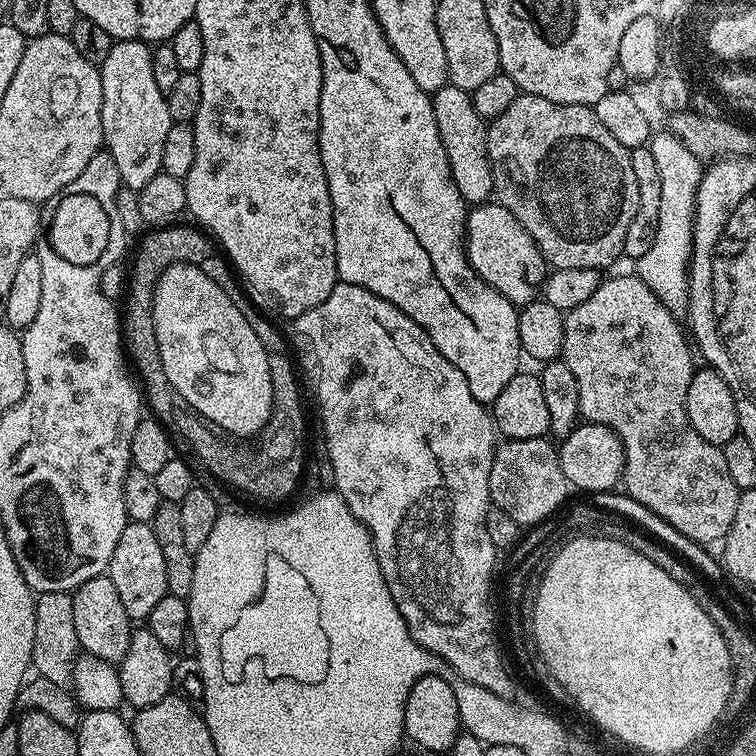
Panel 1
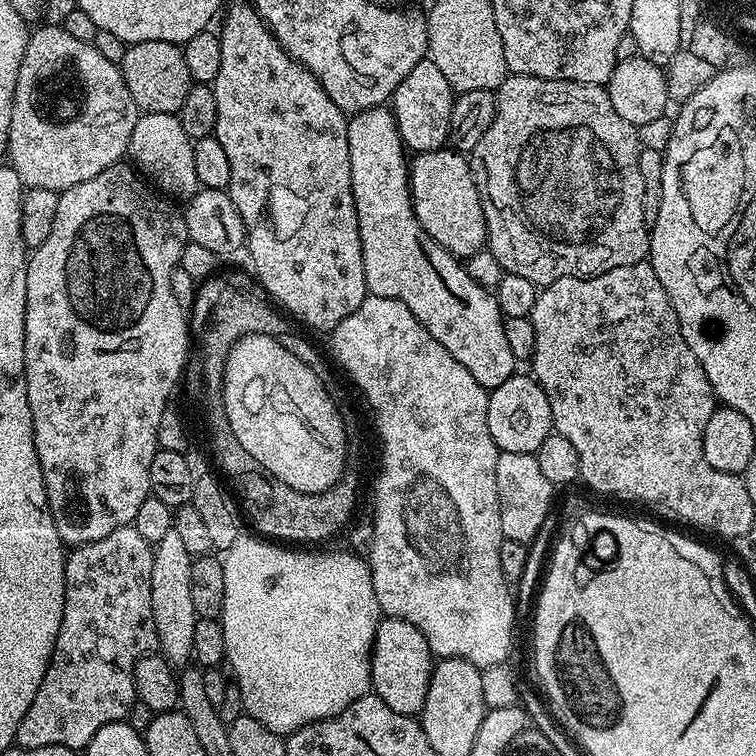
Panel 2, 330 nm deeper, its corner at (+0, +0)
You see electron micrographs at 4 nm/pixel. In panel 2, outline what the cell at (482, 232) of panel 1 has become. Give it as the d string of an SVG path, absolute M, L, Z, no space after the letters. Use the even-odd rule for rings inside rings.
M448 146L433 152L415 153L411 157L408 169L408 189L412 192L414 214L422 226L422 230L426 230L426 234L430 234L430 238L434 238L434 242L438 242L453 256L467 258L481 251L487 245L486 214L482 210L482 198L478 194L478 186L474 182L472 165L467 155Z

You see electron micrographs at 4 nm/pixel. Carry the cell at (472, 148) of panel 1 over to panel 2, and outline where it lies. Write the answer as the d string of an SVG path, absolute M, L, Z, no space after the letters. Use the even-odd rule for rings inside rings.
M422 59L394 90L390 101L390 111L396 117L396 125L400 131L400 141L405 149L417 152L433 152L448 144L450 130L450 110L454 93L450 82L442 75L442 70L434 66L430 59Z

